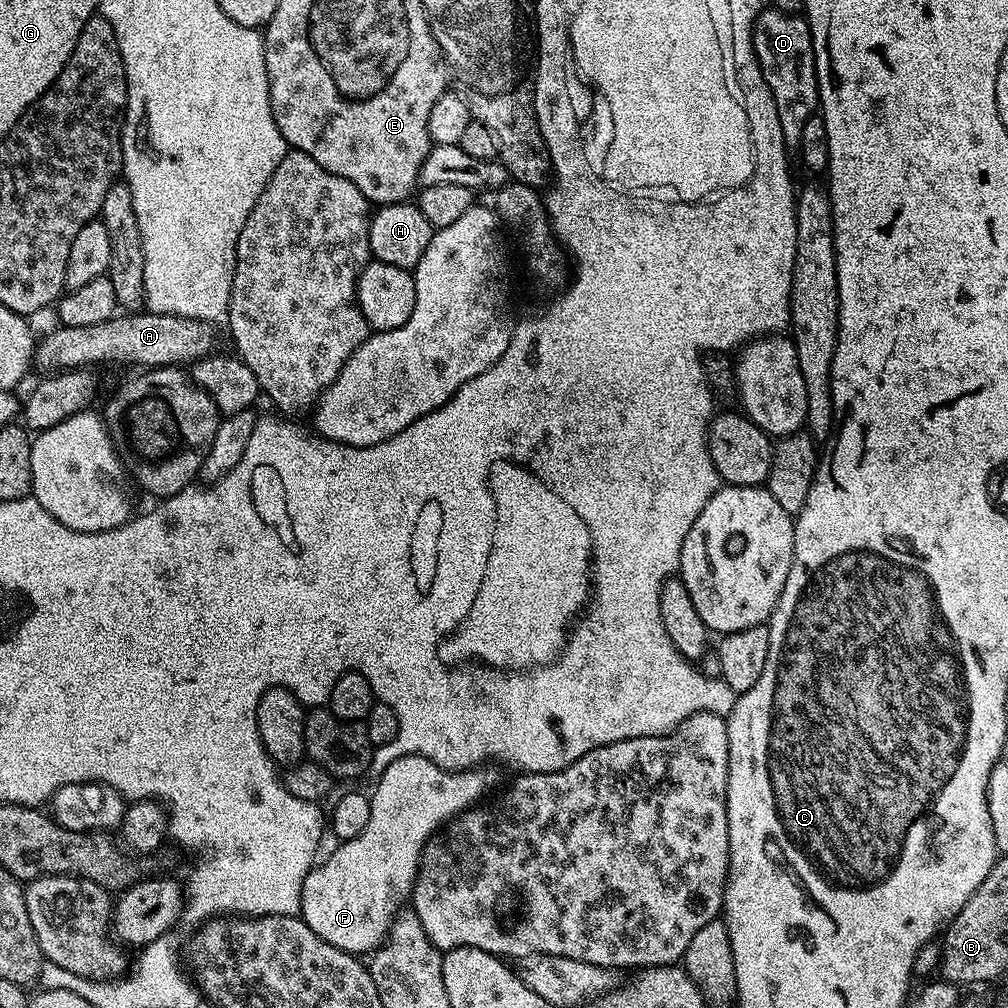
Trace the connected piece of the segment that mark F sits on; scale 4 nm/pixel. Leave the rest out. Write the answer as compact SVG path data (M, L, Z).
M403 756L390 762L390 766L379 773L380 781L377 782L376 789L370 792L370 822L366 822L366 830L362 830L358 838L337 843L337 848L325 860L323 857L304 879L299 915L306 926L310 926L310 930L314 930L318 938L330 942L330 946L338 946L338 950L343 952L375 952L387 940L396 913L409 903L425 846L460 813L477 807L483 801L480 799L500 780L499 770L492 767L496 766L477 766L466 768L463 772L445 772L441 765L430 762L427 756Z

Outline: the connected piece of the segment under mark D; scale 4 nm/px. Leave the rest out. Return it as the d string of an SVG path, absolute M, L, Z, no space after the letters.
M773 6L765 7L756 13L756 22L752 26L752 45L758 66L770 86L770 94L774 94L778 122L782 122L782 134L789 146L799 145L802 126L806 126L809 116L817 111L820 102L814 46L807 19Z

